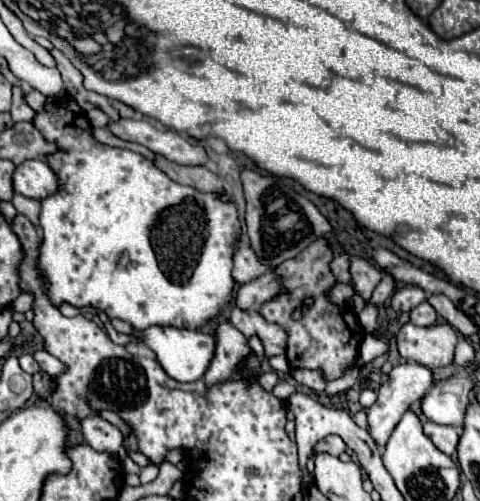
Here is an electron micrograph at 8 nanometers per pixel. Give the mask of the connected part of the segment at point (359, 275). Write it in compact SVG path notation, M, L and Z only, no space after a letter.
M350 256L350 276L352 276L352 286L354 290L368 300L372 290L376 288L376 284L380 282L382 274L364 258L358 256Z

